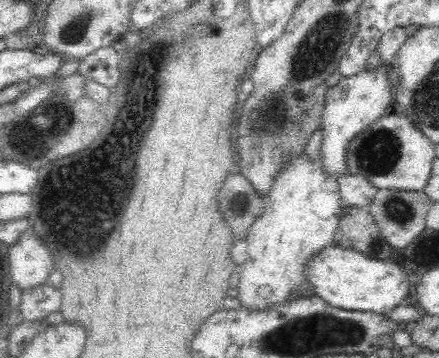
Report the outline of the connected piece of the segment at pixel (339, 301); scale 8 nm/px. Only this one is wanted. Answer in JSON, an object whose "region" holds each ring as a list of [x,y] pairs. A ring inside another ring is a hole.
{"region":[[[331,244],[313,258],[309,258],[305,272],[305,283],[314,286],[314,292],[326,304],[341,310],[357,312],[376,312],[388,315],[393,308],[404,304],[410,289],[407,274],[403,268],[389,260],[377,260],[365,256],[362,252]]]}

